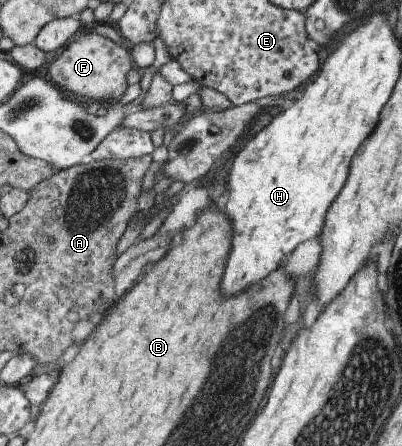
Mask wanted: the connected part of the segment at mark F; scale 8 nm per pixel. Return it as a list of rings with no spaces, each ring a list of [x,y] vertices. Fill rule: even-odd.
[[[82,34],[75,38],[67,48],[56,58],[53,63],[46,65],[46,77],[55,86],[65,92],[77,94],[84,98],[85,103],[91,102],[117,102],[125,94],[129,82],[127,74],[135,68],[131,53],[121,48],[111,38],[101,34]]]

